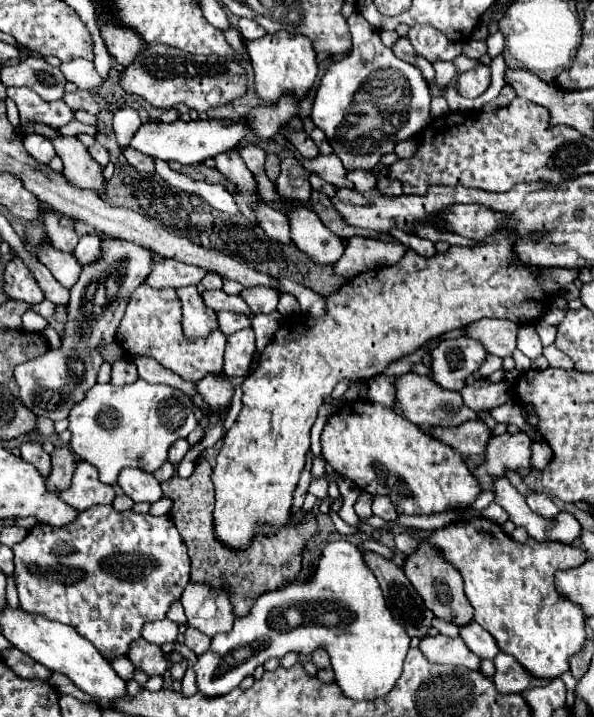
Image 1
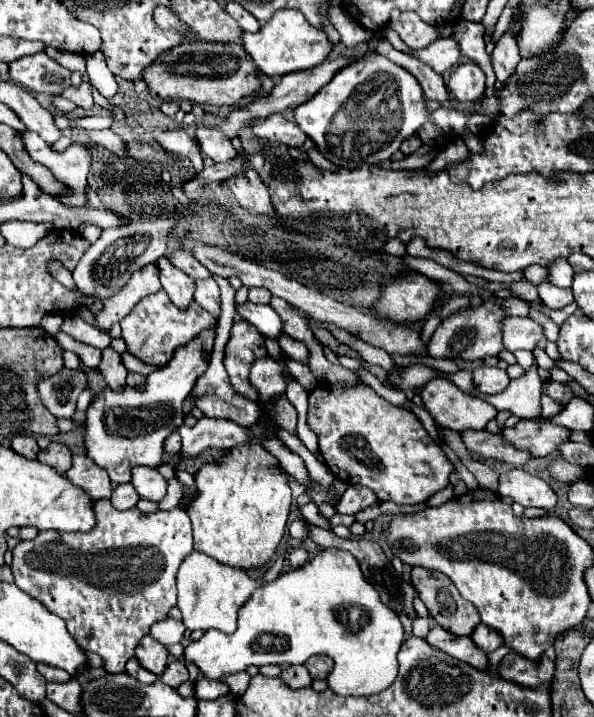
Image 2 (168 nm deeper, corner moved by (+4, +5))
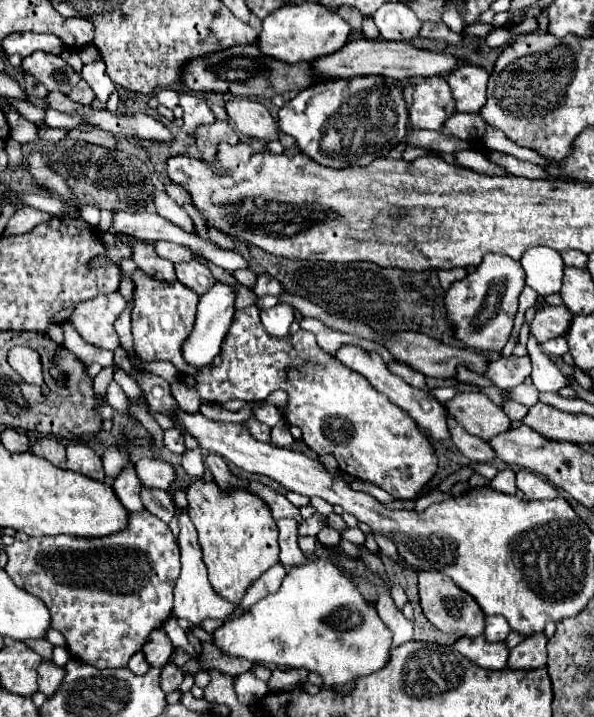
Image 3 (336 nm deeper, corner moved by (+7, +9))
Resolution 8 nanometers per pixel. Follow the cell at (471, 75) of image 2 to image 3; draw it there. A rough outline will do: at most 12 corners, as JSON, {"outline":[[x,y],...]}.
{"outline":[[472,64],[446,78],[458,112],[484,106],[488,72]]}

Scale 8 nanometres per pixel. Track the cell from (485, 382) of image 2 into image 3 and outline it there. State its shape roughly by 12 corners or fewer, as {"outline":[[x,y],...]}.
{"outline":[[502,356],[486,378],[512,390],[532,372],[530,358]]}

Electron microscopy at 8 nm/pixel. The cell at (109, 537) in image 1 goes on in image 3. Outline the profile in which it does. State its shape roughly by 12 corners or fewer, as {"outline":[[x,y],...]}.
{"outline":[[130,514],[106,538],[6,546],[70,656],[126,666],[172,614],[180,550]]}

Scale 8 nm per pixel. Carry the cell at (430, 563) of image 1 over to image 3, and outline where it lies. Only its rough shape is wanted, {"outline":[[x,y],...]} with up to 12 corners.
{"outline":[[420,572],[426,618],[458,638],[484,634],[478,602],[440,572]]}

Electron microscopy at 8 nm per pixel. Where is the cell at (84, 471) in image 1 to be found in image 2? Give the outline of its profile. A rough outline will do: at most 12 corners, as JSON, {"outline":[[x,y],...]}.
{"outline":[[73,456],[67,480],[89,498],[111,498],[111,480],[89,456]]}

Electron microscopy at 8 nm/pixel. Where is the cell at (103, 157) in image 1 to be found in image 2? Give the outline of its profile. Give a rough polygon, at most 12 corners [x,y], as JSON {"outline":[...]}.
{"outline":[[23,132],[35,162],[73,188],[67,206],[87,204],[91,148],[73,142],[57,154],[37,134]]}

